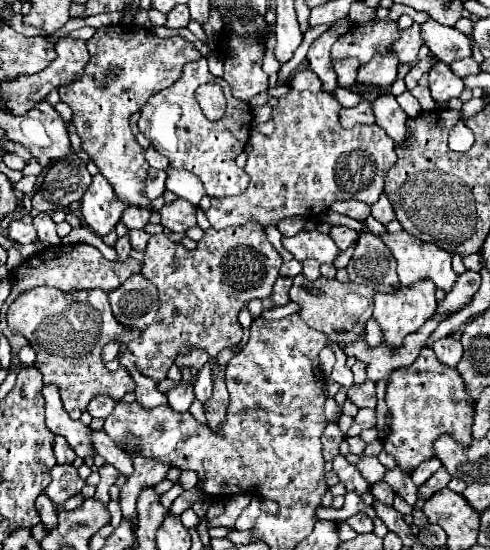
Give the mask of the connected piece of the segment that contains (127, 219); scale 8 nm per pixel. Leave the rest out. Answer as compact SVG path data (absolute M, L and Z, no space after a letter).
M130 205L122 213L122 223L128 229L144 229L144 225L148 223L148 219L150 219L150 209L144 209L144 207Z

